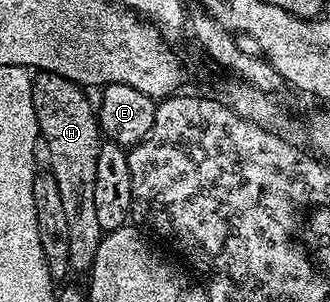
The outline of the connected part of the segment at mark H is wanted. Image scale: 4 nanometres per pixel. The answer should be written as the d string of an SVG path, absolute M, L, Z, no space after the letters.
M52 71L34 76L31 100L39 122L42 142L47 142L47 155L51 158L49 174L61 189L61 205L65 205L65 218L69 220L68 268L72 272L90 272L97 257L99 243L105 232L97 225L97 209L93 205L93 184L97 181L97 153L101 132L96 108L87 100L88 92L72 79L61 77Z

